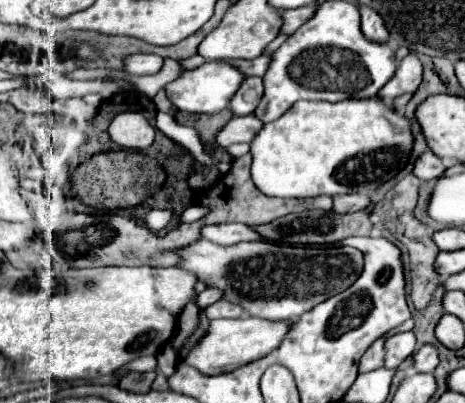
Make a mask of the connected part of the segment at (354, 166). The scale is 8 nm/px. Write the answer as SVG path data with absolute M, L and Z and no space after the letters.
M372 96L372 98L348 98L348 100L342 100L342 102L324 102L324 100L300 100L296 102L282 118L270 122L270 124L264 124L262 132L258 132L258 136L252 140L252 180L254 184L258 186L260 192L264 192L266 196L278 196L278 198L316 198L316 196L336 196L336 194L352 194L354 190L356 192L368 192L368 194L374 194L378 192L378 188L392 180L392 170L394 170L394 176L408 164L408 158L410 158L410 152L412 152L412 146L414 146L414 136L412 136L412 122L394 110L394 106L386 104L382 98L378 96Z

